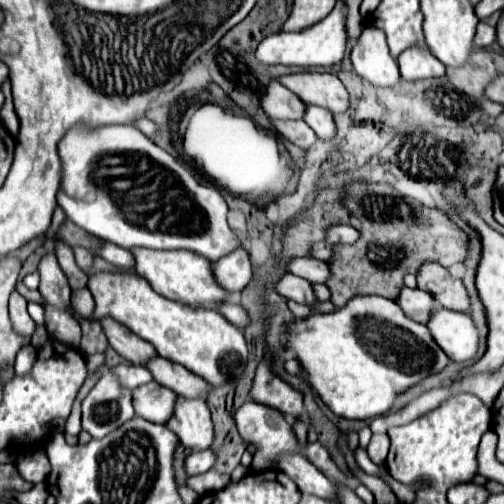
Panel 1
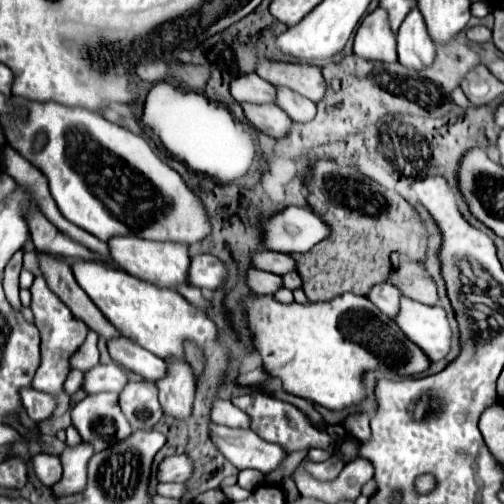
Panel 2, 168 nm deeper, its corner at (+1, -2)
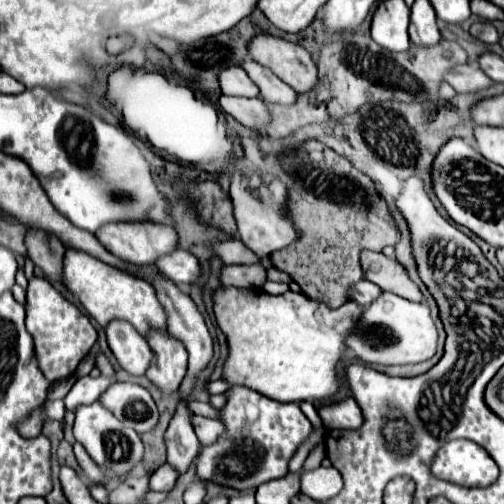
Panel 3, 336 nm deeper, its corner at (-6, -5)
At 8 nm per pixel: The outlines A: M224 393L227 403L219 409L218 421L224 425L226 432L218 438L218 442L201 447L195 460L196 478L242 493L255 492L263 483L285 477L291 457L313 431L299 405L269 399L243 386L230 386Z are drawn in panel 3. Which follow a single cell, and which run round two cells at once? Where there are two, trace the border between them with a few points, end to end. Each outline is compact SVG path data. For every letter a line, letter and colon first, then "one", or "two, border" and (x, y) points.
A: one

